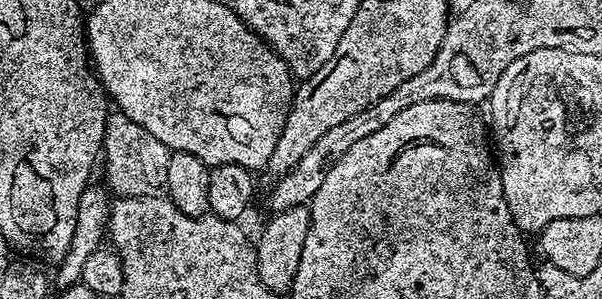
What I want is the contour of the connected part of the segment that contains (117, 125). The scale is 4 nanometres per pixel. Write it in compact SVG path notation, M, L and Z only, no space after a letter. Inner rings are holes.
M114 111L107 119L102 148L102 167L106 169L105 184L119 198L126 196L165 196L167 192L167 162L171 151L152 133Z

